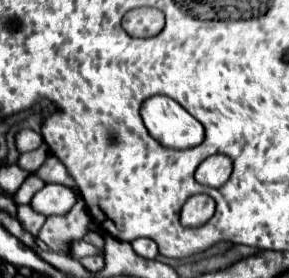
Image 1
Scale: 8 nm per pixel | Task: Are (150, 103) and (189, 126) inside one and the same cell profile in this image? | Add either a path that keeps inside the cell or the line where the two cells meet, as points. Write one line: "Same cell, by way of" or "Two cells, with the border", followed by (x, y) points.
Same cell, by way of (169, 124)

